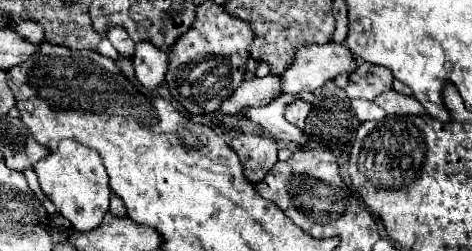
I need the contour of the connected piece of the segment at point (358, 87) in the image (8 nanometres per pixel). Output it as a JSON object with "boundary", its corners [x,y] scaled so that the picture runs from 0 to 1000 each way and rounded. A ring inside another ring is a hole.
{"boundary":[[[763,243],[758,275],[737,315],[733,371],[737,371],[742,394],[780,394],[780,402],[788,402],[805,371],[826,363],[831,323],[835,323],[835,299],[818,267]]]}

